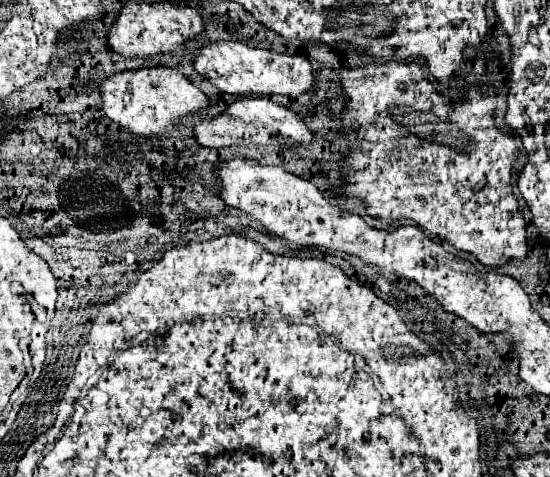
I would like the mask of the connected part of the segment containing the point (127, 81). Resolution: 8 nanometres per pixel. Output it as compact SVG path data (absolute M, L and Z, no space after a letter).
M144 65L140 69L128 69L116 75L106 77L100 83L102 111L108 119L118 125L128 125L136 135L166 135L174 129L180 117L190 113L200 113L208 109L208 97L192 85L180 71L162 67L162 65Z

